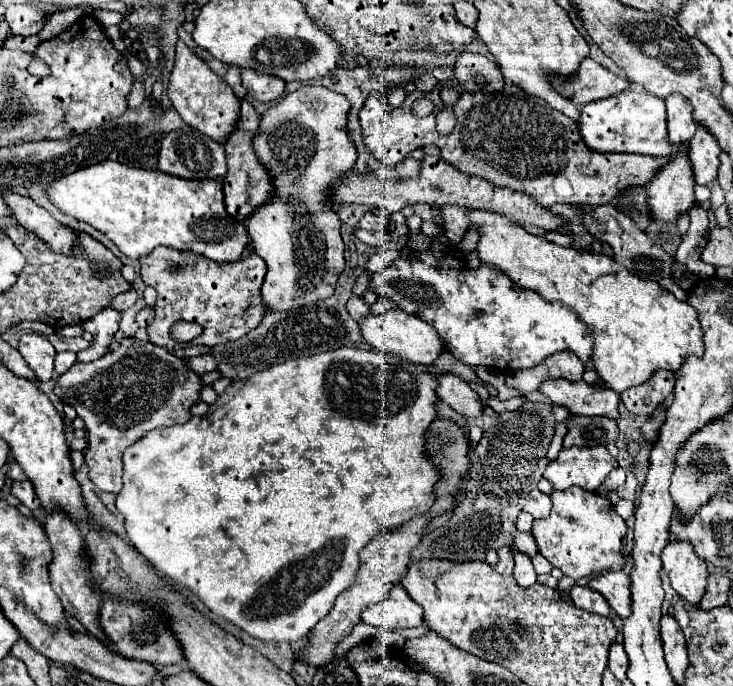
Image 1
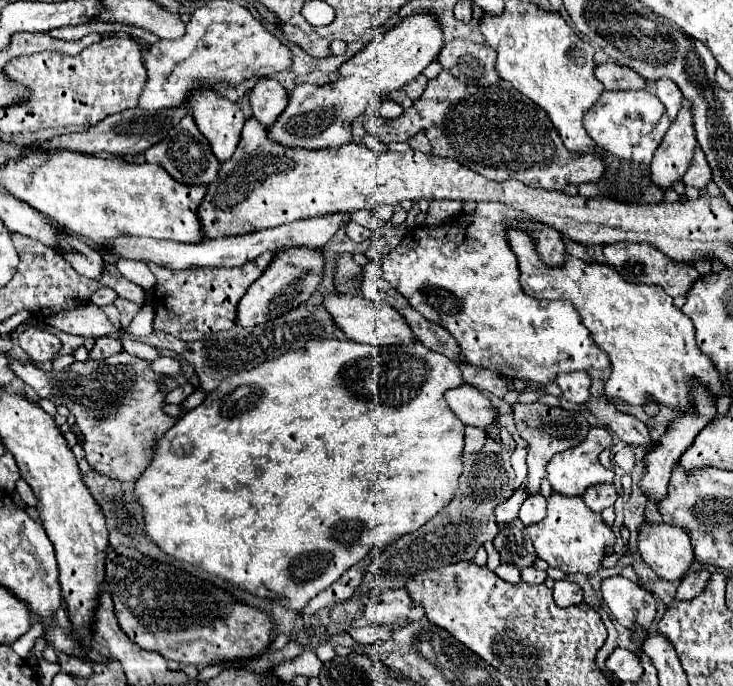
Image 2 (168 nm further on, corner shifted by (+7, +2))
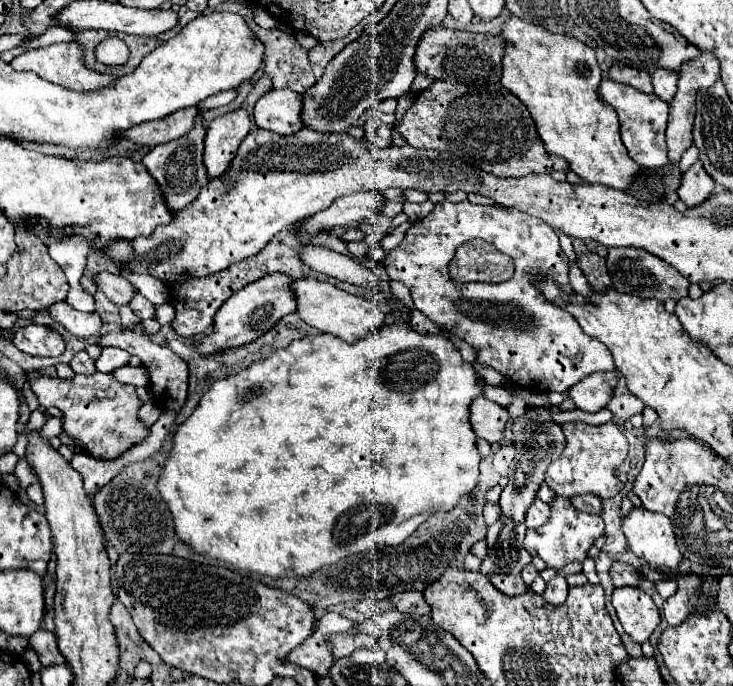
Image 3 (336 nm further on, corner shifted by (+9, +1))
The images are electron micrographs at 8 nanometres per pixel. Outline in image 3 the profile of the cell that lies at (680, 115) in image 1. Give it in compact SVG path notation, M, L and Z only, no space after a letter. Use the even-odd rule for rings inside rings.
M656 69L652 73L654 95L666 103L670 103L672 97L676 95L676 83L678 83L678 73L672 73L668 69Z

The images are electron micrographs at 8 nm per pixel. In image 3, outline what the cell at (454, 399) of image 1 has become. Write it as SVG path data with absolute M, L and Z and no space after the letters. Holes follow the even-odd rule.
M476 397L470 405L470 425L474 433L488 443L498 443L508 421L508 411L486 397Z

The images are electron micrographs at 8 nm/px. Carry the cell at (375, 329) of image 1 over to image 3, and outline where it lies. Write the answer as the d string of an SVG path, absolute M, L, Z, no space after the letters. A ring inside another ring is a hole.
M298 279L294 281L294 291L298 301L298 313L308 325L320 329L322 333L332 333L348 343L356 343L358 339L368 337L374 329L380 329L384 325L384 313L376 309L372 301L350 295L332 283L322 283L316 279Z

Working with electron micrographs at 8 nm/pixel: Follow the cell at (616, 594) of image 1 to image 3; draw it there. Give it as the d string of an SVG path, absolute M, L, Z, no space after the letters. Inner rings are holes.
M618 587L612 593L612 605L624 627L624 631L636 643L648 641L656 625L660 623L658 607L652 597L638 587Z

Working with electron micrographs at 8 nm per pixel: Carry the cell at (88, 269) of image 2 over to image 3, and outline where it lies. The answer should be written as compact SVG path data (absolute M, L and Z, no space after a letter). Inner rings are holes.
M100 271L94 275L94 283L116 305L126 305L132 299L132 293L136 291L128 281L124 281L124 277L120 277L120 273L112 275L108 271Z

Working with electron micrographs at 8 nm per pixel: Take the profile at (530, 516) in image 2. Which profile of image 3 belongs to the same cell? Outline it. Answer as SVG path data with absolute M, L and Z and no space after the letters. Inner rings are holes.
M534 499L534 503L526 511L526 527L528 529L538 529L538 527L542 527L548 521L548 517L550 517L548 503L544 503L540 499Z

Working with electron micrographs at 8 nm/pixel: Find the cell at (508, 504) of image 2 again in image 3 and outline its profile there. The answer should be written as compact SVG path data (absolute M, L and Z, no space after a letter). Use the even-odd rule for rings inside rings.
M486 503L486 507L484 507L484 521L486 521L486 525L496 523L498 517L500 517L500 505L498 503Z

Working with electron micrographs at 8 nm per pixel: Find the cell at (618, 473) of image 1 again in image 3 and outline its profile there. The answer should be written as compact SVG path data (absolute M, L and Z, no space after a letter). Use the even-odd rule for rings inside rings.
M580 495L580 497L572 497L570 501L578 511L584 511L584 513L600 513L602 511L602 499L594 497L594 495Z

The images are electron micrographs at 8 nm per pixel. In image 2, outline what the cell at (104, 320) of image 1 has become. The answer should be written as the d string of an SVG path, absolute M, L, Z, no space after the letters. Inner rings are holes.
M102 336L96 340L94 348L90 350L90 358L92 360L102 360L102 358L108 358L108 356L114 356L122 352L122 342L110 338L110 336Z

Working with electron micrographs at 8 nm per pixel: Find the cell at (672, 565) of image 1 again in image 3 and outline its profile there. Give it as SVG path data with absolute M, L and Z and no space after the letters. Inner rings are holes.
M632 509L622 521L622 529L634 555L644 559L650 567L674 571L680 565L682 553L668 517L648 509Z

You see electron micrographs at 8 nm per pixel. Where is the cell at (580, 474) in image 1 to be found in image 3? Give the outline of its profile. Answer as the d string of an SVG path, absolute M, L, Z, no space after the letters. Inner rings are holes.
M572 421L564 423L564 435L568 445L546 471L548 487L558 497L568 497L568 499L584 493L594 493L602 499L618 495L624 485L614 477L614 469L620 467L620 463L628 453L628 439L620 431L620 427L614 421L604 425L588 425L582 421Z

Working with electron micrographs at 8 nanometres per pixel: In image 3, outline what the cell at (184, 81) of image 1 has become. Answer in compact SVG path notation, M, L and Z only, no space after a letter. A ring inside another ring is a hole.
M244 109L230 111L210 121L206 131L204 165L210 177L216 177L228 169L240 141L250 131L250 117Z

